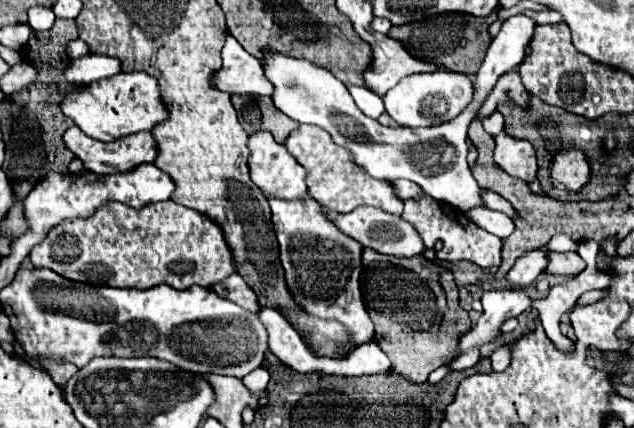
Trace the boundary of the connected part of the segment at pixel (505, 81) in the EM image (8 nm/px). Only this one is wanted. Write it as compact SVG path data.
M510 71L498 79L498 83L494 85L486 101L480 105L476 119L484 119L492 115L498 109L498 105L504 105L504 103L514 103L522 109L530 109L530 93L524 89L518 71Z

